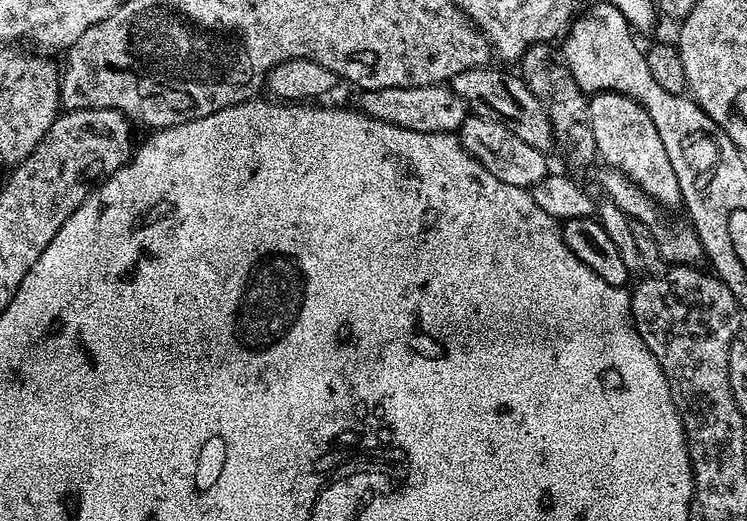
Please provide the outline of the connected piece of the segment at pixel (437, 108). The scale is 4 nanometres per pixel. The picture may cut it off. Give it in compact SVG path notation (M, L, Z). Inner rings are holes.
M444 84L430 86L388 86L386 90L363 90L355 107L365 116L415 132L459 133L462 122L470 115L468 107Z

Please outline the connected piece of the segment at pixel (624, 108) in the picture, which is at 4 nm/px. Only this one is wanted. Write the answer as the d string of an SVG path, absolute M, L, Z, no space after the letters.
M598 92L588 101L588 122L592 126L596 155L609 168L617 168L630 178L646 195L656 201L661 209L681 207L680 187L674 175L674 166L670 166L670 158L666 155L666 146L662 146L662 138L658 138L658 130L654 122L650 122L650 114L628 96L617 92Z

